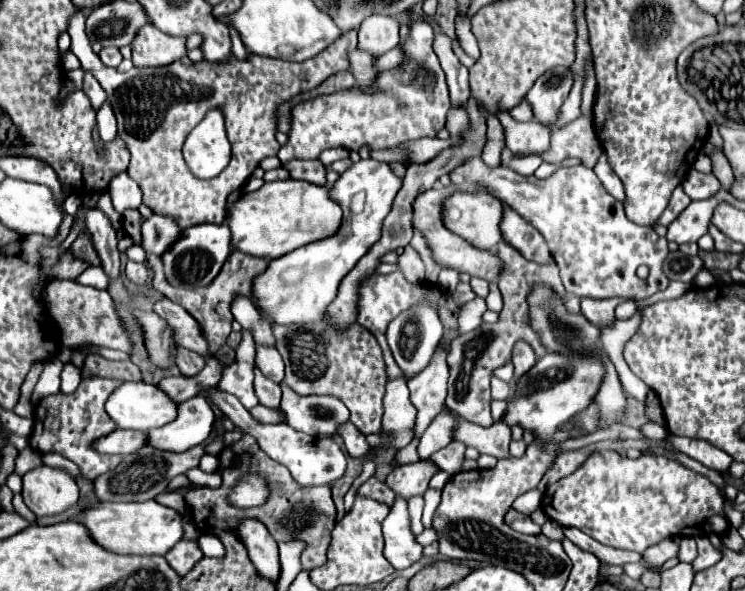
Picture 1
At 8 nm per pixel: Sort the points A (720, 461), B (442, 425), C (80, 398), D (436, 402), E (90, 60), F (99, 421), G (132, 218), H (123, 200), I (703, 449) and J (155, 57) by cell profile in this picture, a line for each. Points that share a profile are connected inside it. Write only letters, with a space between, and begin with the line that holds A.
A I
B
C F
D
E
G
H
J

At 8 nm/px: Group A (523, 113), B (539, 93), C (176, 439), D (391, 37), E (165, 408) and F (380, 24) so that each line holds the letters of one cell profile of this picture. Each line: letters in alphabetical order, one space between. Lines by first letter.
A
B
C
D F
E

